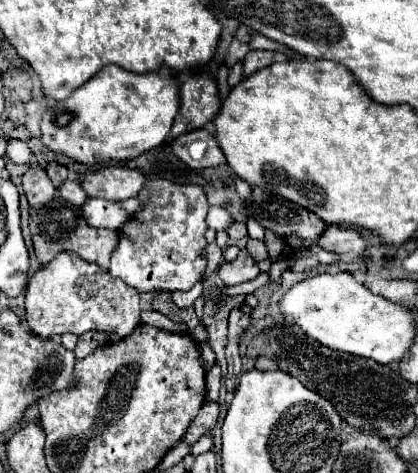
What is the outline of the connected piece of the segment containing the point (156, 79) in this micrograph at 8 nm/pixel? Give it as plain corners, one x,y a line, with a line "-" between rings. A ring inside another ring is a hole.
104,65
84,87
76,89
72,97
60,101
56,109
46,111
40,119
42,143
62,153
76,163
100,167
110,161
128,161
158,147
170,133
172,121
178,113
178,81
170,71
136,75
120,65
-
56,111
68,111
72,121
66,127
54,123

